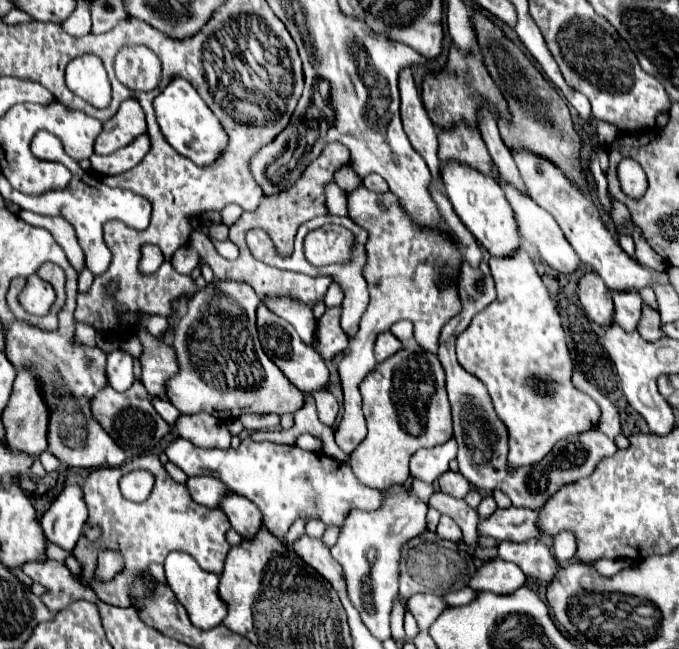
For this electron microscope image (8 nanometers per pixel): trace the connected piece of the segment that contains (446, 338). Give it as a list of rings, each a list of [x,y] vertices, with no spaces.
[[[464,264],[462,276],[460,276],[460,298],[464,300],[464,308],[458,316],[454,316],[444,328],[440,336],[440,348],[438,356],[440,362],[444,364],[446,370],[446,390],[448,390],[448,400],[452,406],[452,420],[454,420],[454,436],[458,440],[458,464],[460,464],[460,474],[474,484],[480,490],[502,490],[510,496],[514,506],[524,506],[524,508],[540,508],[552,492],[556,492],[562,484],[566,482],[576,482],[596,468],[596,464],[602,458],[612,456],[618,448],[614,442],[604,436],[598,428],[594,430],[594,440],[586,442],[558,442],[554,450],[542,460],[542,466],[522,466],[510,470],[506,454],[508,454],[508,444],[506,444],[506,428],[504,424],[496,418],[492,402],[488,398],[488,392],[480,380],[476,380],[472,374],[468,374],[456,360],[454,352],[454,342],[460,332],[464,332],[470,324],[470,320],[482,312],[486,306],[490,306],[496,300],[496,290],[494,290],[494,280],[488,276],[482,276],[480,270],[472,270],[470,266]]]

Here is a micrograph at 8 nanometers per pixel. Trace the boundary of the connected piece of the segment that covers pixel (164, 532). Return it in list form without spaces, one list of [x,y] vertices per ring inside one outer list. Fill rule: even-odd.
[[[156,454],[136,456],[132,462],[117,468],[96,468],[88,474],[80,488],[84,494],[84,502],[88,506],[88,524],[100,526],[102,534],[94,542],[90,542],[82,534],[72,554],[82,566],[80,578],[86,580],[94,592],[98,592],[100,600],[114,606],[132,606],[136,598],[150,596],[154,588],[150,564],[164,564],[170,552],[186,552],[208,572],[222,572],[226,554],[230,550],[230,544],[224,536],[230,528],[228,518],[218,508],[204,508],[196,504],[188,496],[186,486],[174,482],[168,476],[164,464]],[[132,470],[148,470],[156,478],[150,498],[142,504],[128,502],[118,488],[118,480]],[[102,550],[120,552],[124,558],[122,572],[118,572],[118,576],[114,576],[110,582],[96,580],[96,560]]]

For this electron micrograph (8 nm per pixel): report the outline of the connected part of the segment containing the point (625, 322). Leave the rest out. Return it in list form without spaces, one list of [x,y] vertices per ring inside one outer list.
[[[618,290],[612,294],[614,298],[614,316],[616,322],[624,330],[636,330],[636,322],[640,318],[640,294],[636,290]]]

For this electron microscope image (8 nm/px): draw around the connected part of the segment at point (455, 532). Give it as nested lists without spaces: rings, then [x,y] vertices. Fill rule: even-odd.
[[[450,516],[440,518],[440,524],[438,524],[436,532],[438,532],[438,536],[444,536],[446,540],[454,540],[454,542],[462,540],[462,530]]]

